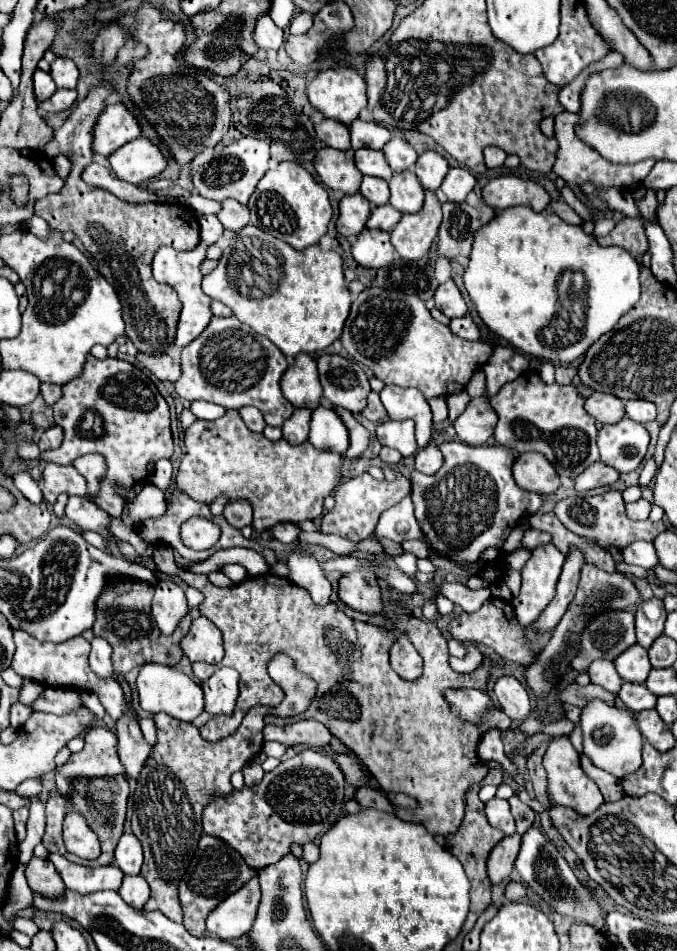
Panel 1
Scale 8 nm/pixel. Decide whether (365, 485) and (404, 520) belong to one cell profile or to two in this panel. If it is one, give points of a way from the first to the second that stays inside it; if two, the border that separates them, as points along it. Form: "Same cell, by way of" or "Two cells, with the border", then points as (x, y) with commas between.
Two cells, with the border (367, 540), (374, 536), (380, 515), (390, 507), (397, 505), (405, 496), (411, 494)

